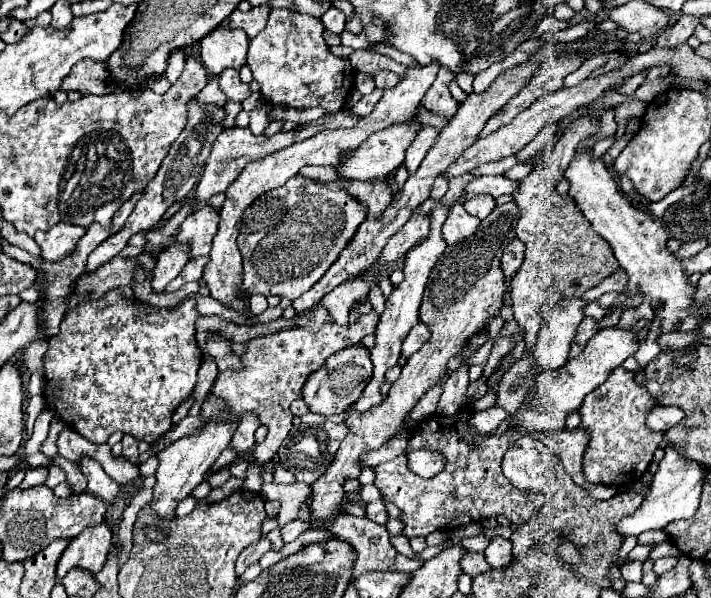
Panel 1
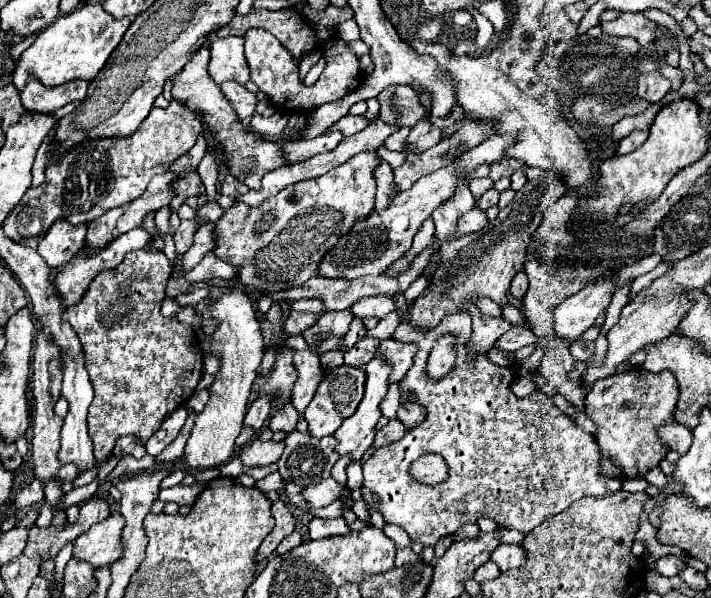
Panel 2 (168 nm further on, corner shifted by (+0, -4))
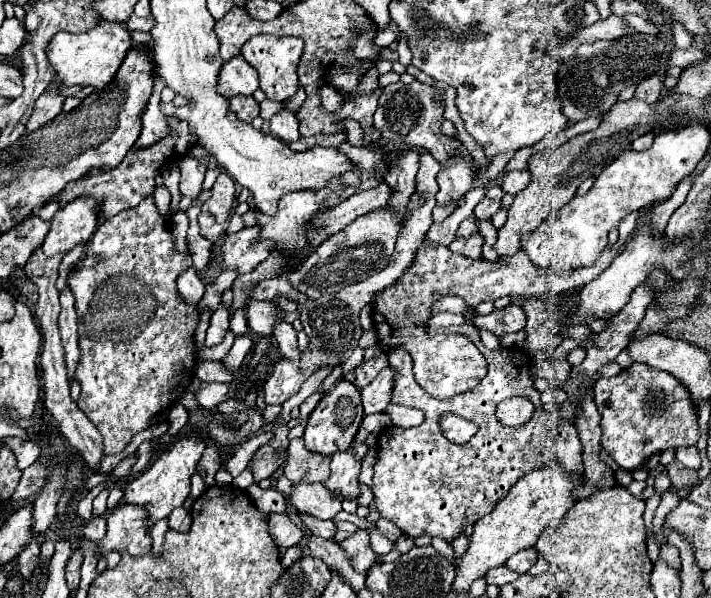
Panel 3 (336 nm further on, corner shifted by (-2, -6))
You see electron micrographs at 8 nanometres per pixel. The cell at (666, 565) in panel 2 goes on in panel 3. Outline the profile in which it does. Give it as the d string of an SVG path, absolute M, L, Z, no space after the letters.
M664 544L660 548L660 558L664 562L668 562L672 568L680 568L680 552L678 552L678 548L674 548L670 544Z

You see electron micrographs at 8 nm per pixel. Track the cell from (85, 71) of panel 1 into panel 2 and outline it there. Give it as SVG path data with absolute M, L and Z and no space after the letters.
M30 76L26 88L20 92L20 98L26 110L52 114L54 110L70 102L82 102L86 96L86 88L86 80L70 80L68 84L60 84L56 88L44 88L34 76Z

